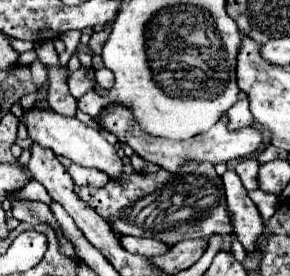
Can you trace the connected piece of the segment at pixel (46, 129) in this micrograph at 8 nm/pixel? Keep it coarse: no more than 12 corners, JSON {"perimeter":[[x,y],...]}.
{"perimeter":[[25,111],[31,139],[117,181],[115,147],[75,117]]}

